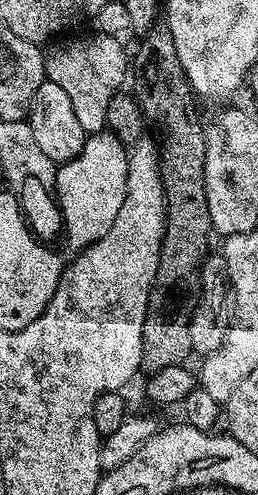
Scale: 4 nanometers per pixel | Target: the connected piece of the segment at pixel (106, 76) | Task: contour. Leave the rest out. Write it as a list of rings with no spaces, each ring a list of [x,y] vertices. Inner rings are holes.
[[[89,32],[89,37],[72,37],[69,41],[61,40],[59,43],[52,43],[47,46],[44,53],[44,76],[49,81],[58,83],[66,95],[70,95],[70,104],[74,107],[74,115],[78,123],[82,123],[85,134],[99,133],[106,126],[106,107],[110,107],[110,99],[114,99],[116,93],[121,92],[124,76],[130,73],[130,57],[124,54],[121,38],[111,37],[105,33]]]

